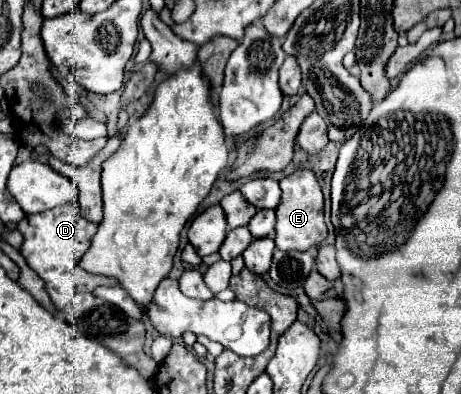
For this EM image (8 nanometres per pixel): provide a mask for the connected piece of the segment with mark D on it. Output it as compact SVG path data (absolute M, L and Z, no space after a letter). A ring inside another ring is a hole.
M70 201L68 205L60 205L60 207L48 209L44 213L26 215L16 225L16 229L24 235L24 243L20 249L22 255L26 257L30 267L44 279L46 291L58 313L66 311L66 307L70 305L72 295L76 291L94 291L100 285L104 285L104 287L114 285L114 281L108 277L90 275L84 269L80 269L80 261L82 261L84 253L88 251L98 225L80 215L78 201Z

